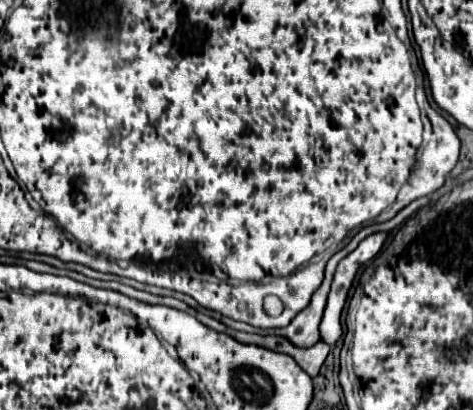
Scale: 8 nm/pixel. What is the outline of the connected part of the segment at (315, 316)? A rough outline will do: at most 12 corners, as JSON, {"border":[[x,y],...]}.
{"border":[[349,251],[329,259],[321,287],[287,327],[257,331],[289,339],[297,347],[311,347],[321,339],[319,325],[325,311],[331,269]]}

